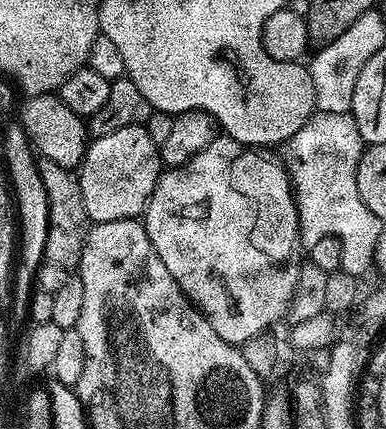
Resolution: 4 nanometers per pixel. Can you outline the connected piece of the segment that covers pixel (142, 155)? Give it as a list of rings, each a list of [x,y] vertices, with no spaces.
[[[145,125],[119,127],[119,131],[111,131],[111,135],[93,137],[88,142],[85,158],[79,166],[79,180],[83,191],[83,207],[87,211],[90,222],[118,221],[119,219],[131,221],[140,218],[145,212],[145,205],[157,185],[157,180],[161,178],[162,172],[160,148],[151,139],[151,135]]]

